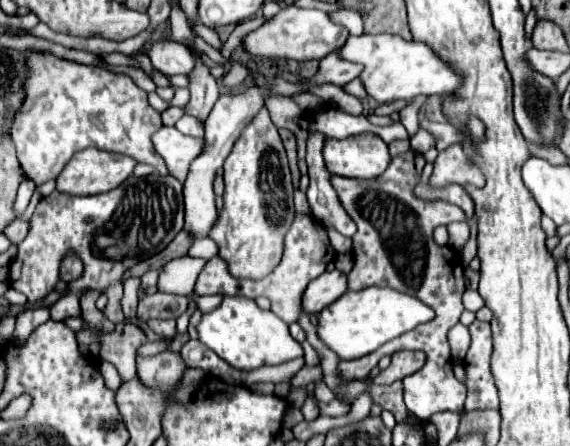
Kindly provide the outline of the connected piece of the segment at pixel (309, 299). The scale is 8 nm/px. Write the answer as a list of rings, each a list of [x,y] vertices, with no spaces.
[[[338,269],[326,271],[314,281],[308,283],[304,295],[302,295],[302,309],[304,315],[318,315],[324,307],[334,303],[338,297],[346,293],[346,275]]]

